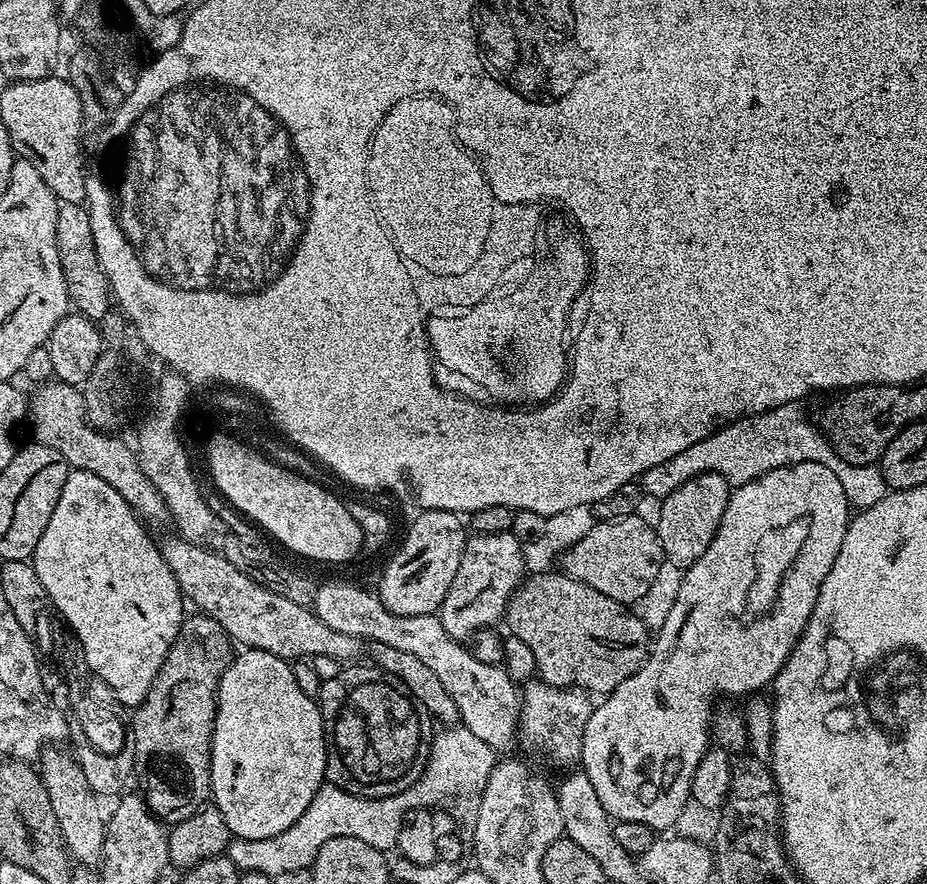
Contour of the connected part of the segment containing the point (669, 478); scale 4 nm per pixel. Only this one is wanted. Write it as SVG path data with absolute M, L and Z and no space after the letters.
M799 403L783 404L774 410L763 412L757 416L746 416L742 420L725 423L706 438L702 438L702 442L694 442L694 446L686 446L686 450L682 450L682 454L674 454L674 458L666 458L666 462L658 462L658 466L650 466L650 470L643 472L638 478L643 495L645 497L653 496L653 501L656 502L665 500L667 496L674 494L674 490L678 490L678 486L682 486L682 482L690 482L690 478L707 472L713 472L722 478L726 478L726 482L730 486L739 486L766 474L770 470L778 470L787 464L818 462L822 466L834 470L834 478L838 478L848 503L853 509L863 510L874 506L874 502L882 502L882 498L888 495L890 491L882 470L876 464L851 464L846 462L833 450L827 435L817 425L816 429L808 421L807 414L800 407Z

